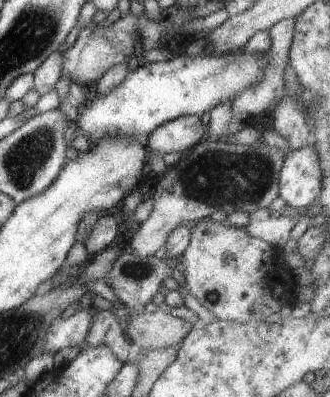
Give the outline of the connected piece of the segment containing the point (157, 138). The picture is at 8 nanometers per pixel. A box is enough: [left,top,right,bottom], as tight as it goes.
[148,116,207,155]

